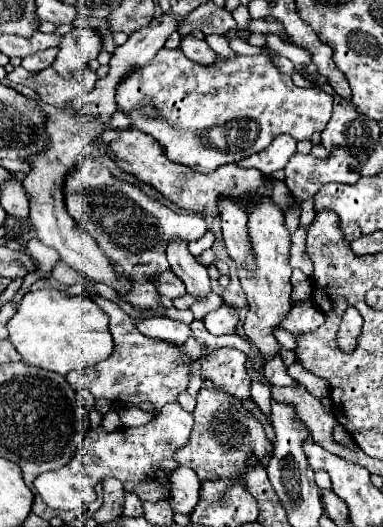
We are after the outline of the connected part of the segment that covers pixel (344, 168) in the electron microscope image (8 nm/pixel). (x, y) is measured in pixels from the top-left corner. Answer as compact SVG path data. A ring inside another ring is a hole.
M344 149L330 153L326 161L296 153L294 157L290 157L284 171L284 181L298 201L314 197L328 183L354 185L360 179L360 163L350 157L350 153L344 153Z

